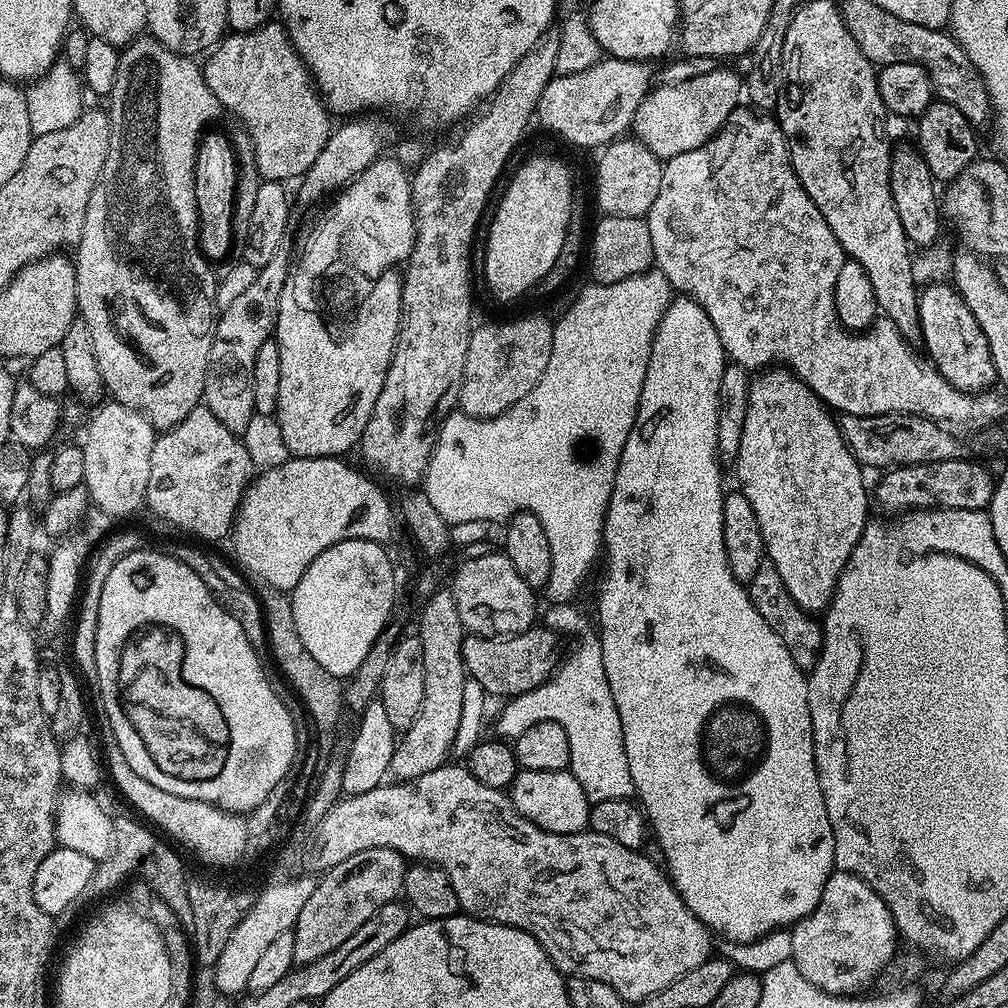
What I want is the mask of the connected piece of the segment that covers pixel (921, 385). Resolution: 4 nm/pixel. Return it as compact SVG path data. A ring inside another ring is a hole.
M737 106L726 118L724 127L702 146L698 146L698 150L686 150L686 154L678 154L667 160L662 174L662 187L658 190L658 198L654 198L654 206L650 206L646 219L650 226L650 246L654 246L655 267L667 278L668 283L679 295L689 296L691 300L698 302L698 306L702 306L702 310L706 310L710 322L714 322L714 330L718 330L724 355L730 358L731 363L739 364L740 367L749 370L783 366L787 371L794 373L806 386L810 386L810 390L814 390L816 397L823 400L829 409L845 416L850 414L924 416L927 420L935 420L937 424L945 425L952 430L961 430L960 428L984 430L1005 419L1006 412L1004 412L1002 397L995 396L995 391L992 390L977 393L963 392L950 382L946 382L946 378L942 378L942 374L936 371L931 363L923 359L920 361L908 349L911 348L909 341L905 340L904 335L900 333L898 326L894 326L890 317L883 314L877 315L869 328L857 333L850 332L840 325L834 306L834 282L838 282L838 270L842 270L846 257L838 238L834 238L834 230L826 226L826 218L818 214L818 206L814 206L814 202L810 202L810 194L802 190L802 182L798 182L798 174L794 174L786 138L771 115L761 114L748 106Z

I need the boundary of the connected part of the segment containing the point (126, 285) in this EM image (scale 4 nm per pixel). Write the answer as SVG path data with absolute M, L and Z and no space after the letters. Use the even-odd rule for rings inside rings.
M141 34L120 52L118 74L106 105L110 126L110 150L106 154L106 162L102 166L102 174L98 174L98 182L90 194L90 202L86 206L86 222L82 226L79 244L75 245L74 263L76 266L76 306L78 316L85 320L90 328L94 355L97 358L98 370L104 380L107 395L115 403L125 404L138 410L153 428L167 430L174 427L190 410L201 407L204 399L204 383L206 382L206 366L210 358L212 345L212 329L214 317L217 315L216 289L218 276L212 273L213 265L200 252L197 244L197 217L194 196L196 149L200 144L202 133L209 127L211 120L222 116L218 98L206 86L204 69L191 56L179 56L174 50L162 46L151 34Z

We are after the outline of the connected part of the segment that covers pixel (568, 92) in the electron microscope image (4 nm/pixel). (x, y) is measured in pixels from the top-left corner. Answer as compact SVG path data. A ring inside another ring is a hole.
M601 58L588 69L577 72L555 75L542 90L536 104L535 119L548 132L561 136L568 144L576 148L596 148L607 146L613 140L623 137L632 127L632 119L640 103L644 101L645 92L649 91L652 80L651 63L642 60L613 60Z

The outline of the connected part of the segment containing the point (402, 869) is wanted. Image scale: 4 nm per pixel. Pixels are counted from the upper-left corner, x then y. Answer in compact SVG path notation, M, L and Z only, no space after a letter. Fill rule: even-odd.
M389 848L358 850L346 862L327 869L324 881L321 879L314 894L306 898L306 906L302 906L302 914L298 914L298 922L292 928L296 964L309 964L322 958L322 954L330 954L330 950L338 950L362 922L375 916L384 904L393 903L401 895L407 869L401 852Z

